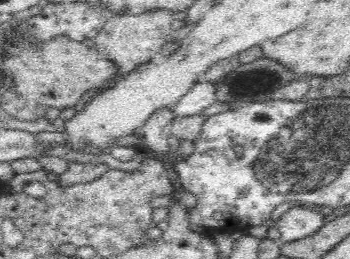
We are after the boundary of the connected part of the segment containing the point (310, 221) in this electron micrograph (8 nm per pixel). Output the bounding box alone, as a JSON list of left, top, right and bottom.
[276,206,324,243]

